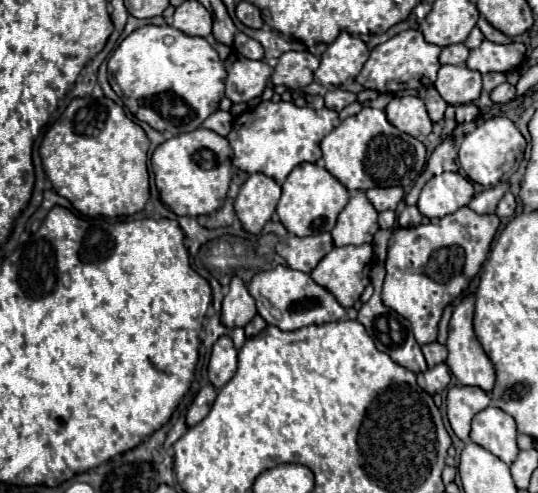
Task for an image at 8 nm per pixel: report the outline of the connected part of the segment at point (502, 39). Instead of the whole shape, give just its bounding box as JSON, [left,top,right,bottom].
[478,19,510,43]

